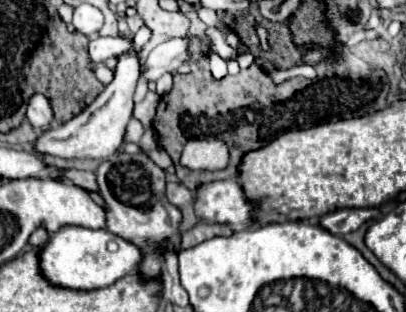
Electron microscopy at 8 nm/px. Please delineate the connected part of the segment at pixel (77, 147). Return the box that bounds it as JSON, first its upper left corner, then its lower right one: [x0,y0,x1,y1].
[37,27,151,159]

